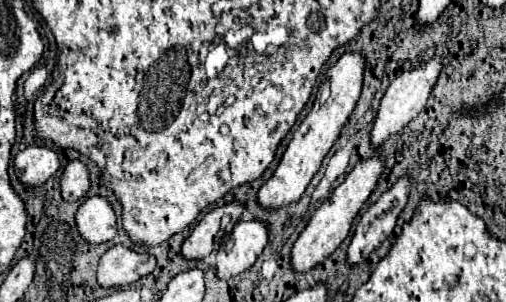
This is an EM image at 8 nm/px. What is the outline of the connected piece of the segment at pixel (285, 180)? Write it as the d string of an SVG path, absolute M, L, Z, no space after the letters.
M343 52L341 58L325 72L325 80L319 86L313 108L309 110L301 126L295 130L275 174L257 192L257 200L263 208L281 208L301 198L307 184L321 168L323 158L327 156L331 146L337 142L343 124L355 110L355 104L361 96L363 72L365 72L365 56L361 52Z

